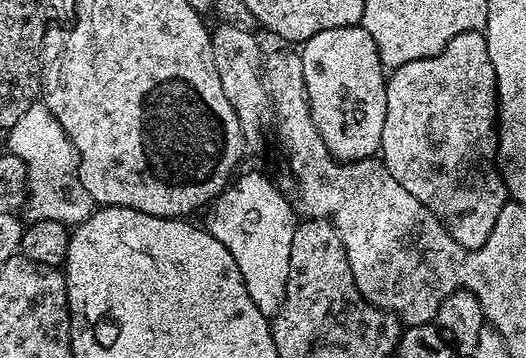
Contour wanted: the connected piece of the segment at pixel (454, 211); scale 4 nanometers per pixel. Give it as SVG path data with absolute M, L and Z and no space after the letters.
M479 30L458 33L458 37L450 40L437 55L431 55L418 61L406 61L406 65L395 68L389 75L392 76L389 79L387 76L382 87L384 120L380 130L380 146L378 148L378 155L385 169L388 170L395 183L400 185L402 189L406 189L406 193L410 193L410 197L414 197L414 201L418 201L429 213L435 215L443 223L445 231L454 242L462 245L467 251L473 251L482 245L486 245L490 233L494 233L494 225L502 213L504 204L509 202L510 196L496 162L496 128L498 126L496 78L494 77L494 67L490 65L490 57L488 56L483 34Z

